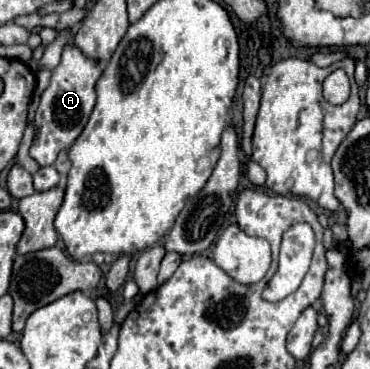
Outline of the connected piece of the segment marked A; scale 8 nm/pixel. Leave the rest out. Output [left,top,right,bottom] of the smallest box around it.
[30,45,102,165]

